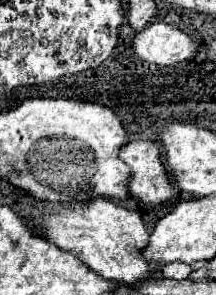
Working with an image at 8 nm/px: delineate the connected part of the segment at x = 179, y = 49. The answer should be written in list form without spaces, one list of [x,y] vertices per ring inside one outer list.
[[[156,22],[134,36],[132,48],[134,54],[138,54],[138,58],[146,62],[158,66],[174,66],[196,56],[200,44],[184,30],[172,24]]]

